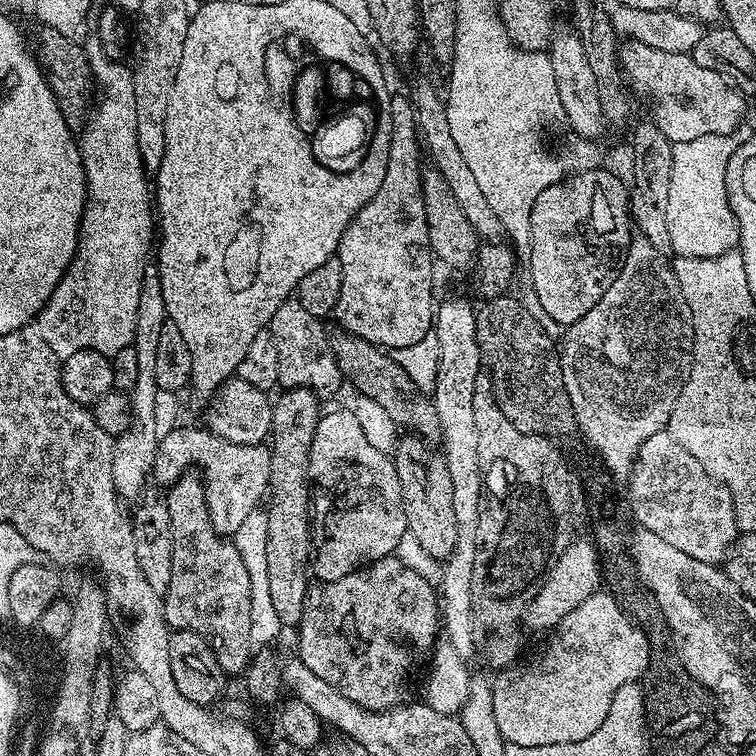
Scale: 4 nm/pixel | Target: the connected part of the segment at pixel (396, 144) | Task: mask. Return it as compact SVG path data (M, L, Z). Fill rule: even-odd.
M393 95L390 106L386 111L390 114L392 129L390 130L390 162L386 162L386 178L382 178L382 186L378 186L378 194L358 210L358 214L346 226L346 230L340 239L338 249L338 259L342 262L342 294L338 298L335 319L340 319L339 327L350 335L357 335L358 338L364 338L366 342L376 344L380 349L393 350L400 347L412 346L425 338L434 328L434 300L432 304L432 264L434 257L430 246L430 238L427 237L426 213L422 198L422 182L420 156L422 160L422 141L420 131L416 128L416 111L412 109L412 104L408 101L407 95Z

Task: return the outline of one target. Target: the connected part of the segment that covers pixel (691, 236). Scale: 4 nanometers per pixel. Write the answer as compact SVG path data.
M747 126L736 128L730 134L710 134L706 138L693 138L690 142L678 142L672 146L670 166L670 199L666 205L666 230L670 234L670 248L676 256L686 258L714 258L733 251L739 245L740 231L734 218L734 210L726 194L726 166L745 140L754 135Z

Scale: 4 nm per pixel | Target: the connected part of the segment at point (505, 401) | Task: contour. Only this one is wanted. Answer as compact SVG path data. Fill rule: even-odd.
M512 294L484 300L481 305L476 308L480 358L489 371L498 371L499 376L497 374L493 379L492 389L498 410L506 414L506 422L531 436L561 438L573 435L576 432L576 419L562 382L558 348L536 321L537 313L532 313Z

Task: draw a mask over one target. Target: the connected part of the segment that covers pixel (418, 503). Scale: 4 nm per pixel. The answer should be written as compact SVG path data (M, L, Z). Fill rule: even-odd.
M416 434L404 435L397 439L394 459L398 482L402 486L402 506L406 510L408 531L414 534L414 538L418 538L418 544L422 550L426 550L428 556L443 562L454 550L454 542L458 542L458 524L454 522L454 485L450 482L450 470L446 470L443 455L430 446L427 440Z

